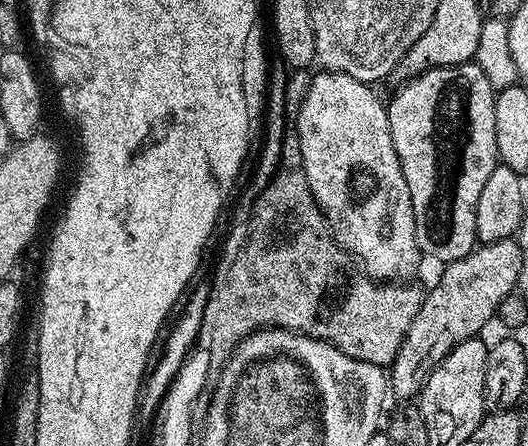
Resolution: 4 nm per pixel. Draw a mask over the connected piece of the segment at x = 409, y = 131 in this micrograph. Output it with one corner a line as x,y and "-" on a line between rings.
474,60
426,70
398,89
391,102
389,98
386,103
387,119
405,184
409,184
415,243
419,245
420,255
427,257
428,254
440,264
456,262
471,253
477,245
477,200
481,197
481,188
485,188
485,180
489,180
489,172
493,172
499,162
495,127
497,91
489,84
489,80
485,80
485,72
481,72

